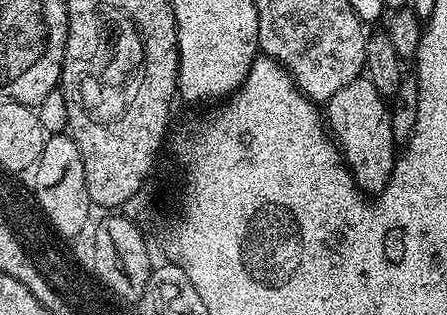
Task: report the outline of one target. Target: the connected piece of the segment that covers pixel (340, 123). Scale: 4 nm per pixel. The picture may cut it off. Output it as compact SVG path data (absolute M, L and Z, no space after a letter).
M366 75L359 77L353 83L349 83L349 87L341 87L341 91L337 91L337 95L333 95L333 99L325 102L325 125L333 134L333 140L339 147L339 152L343 155L343 160L346 161L348 169L351 171L351 178L355 180L356 185L360 190L367 195L378 195L383 188L387 186L387 181L391 177L391 173L395 169L395 158L397 156L397 144L393 137L393 127L390 125L391 111L388 102L379 94L377 87L373 87L373 83Z

